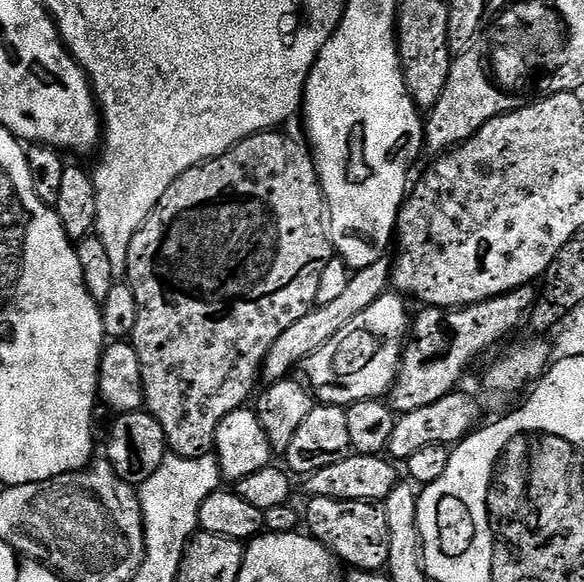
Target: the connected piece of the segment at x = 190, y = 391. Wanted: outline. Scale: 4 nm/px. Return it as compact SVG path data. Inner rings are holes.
M284 132L252 134L246 140L235 142L222 156L212 158L178 176L178 180L166 188L166 196L158 200L142 228L138 228L134 240L130 240L126 281L138 304L138 320L134 324L130 341L134 352L138 354L138 365L142 368L143 409L154 420L158 420L167 449L178 458L206 458L213 453L218 424L222 424L230 412L241 409L248 397L248 401L253 397L264 357L266 352L270 352L270 344L274 344L274 340L278 340L278 336L282 336L290 324L302 320L302 316L306 316L316 306L322 272L326 272L326 264L334 256L326 221L324 194L320 191L320 177L309 147L304 144L299 146L294 139L280 133Z

